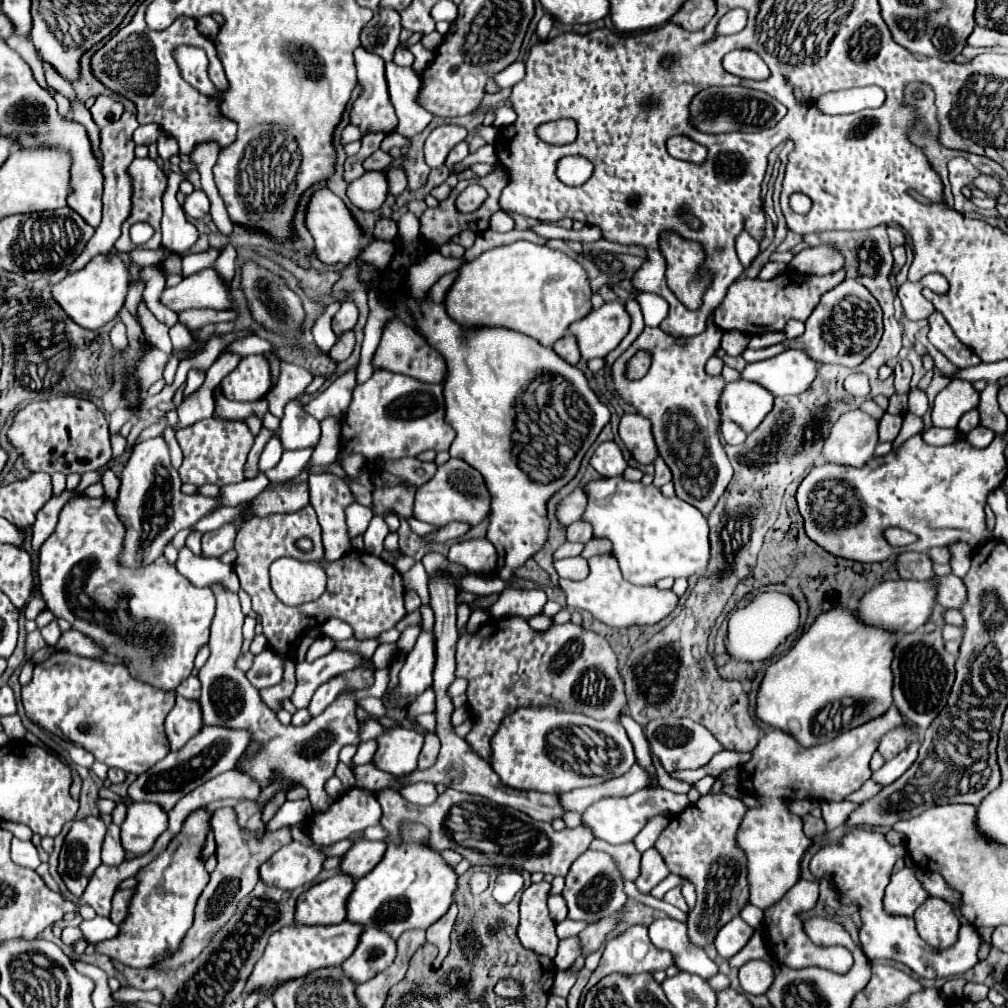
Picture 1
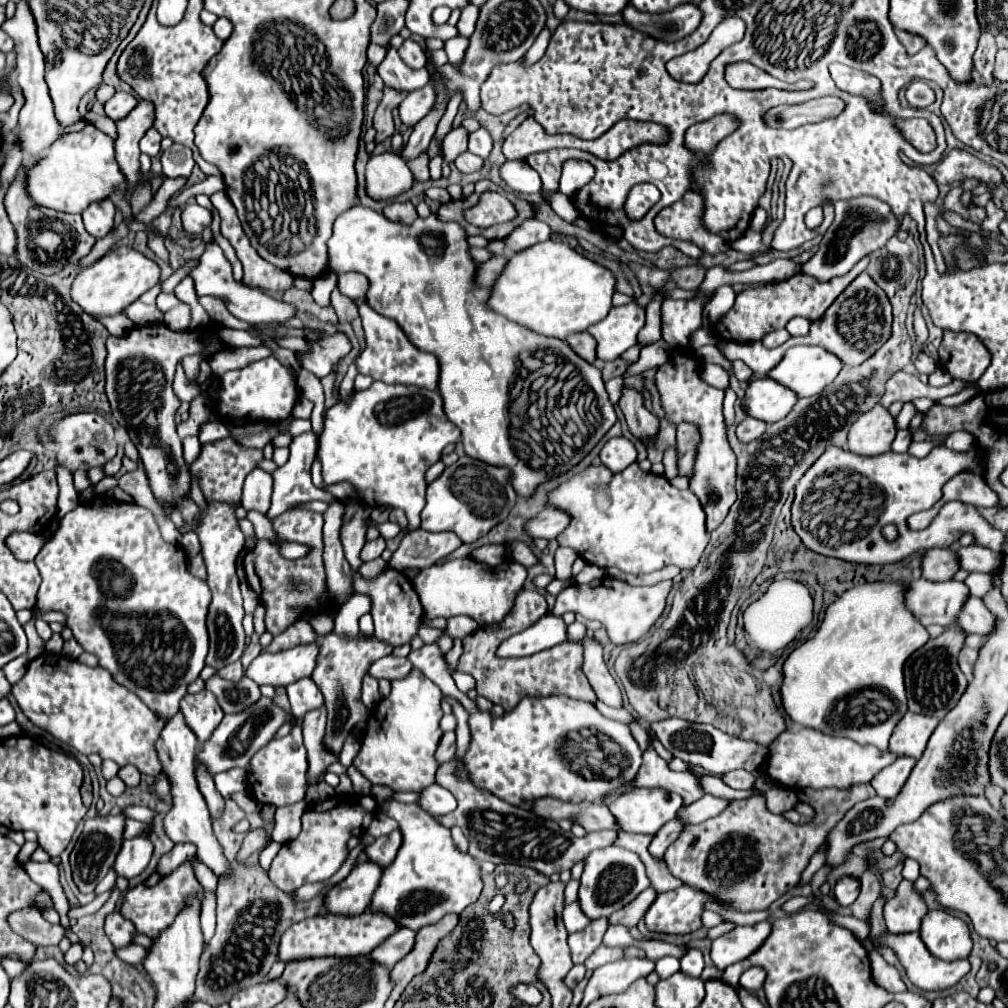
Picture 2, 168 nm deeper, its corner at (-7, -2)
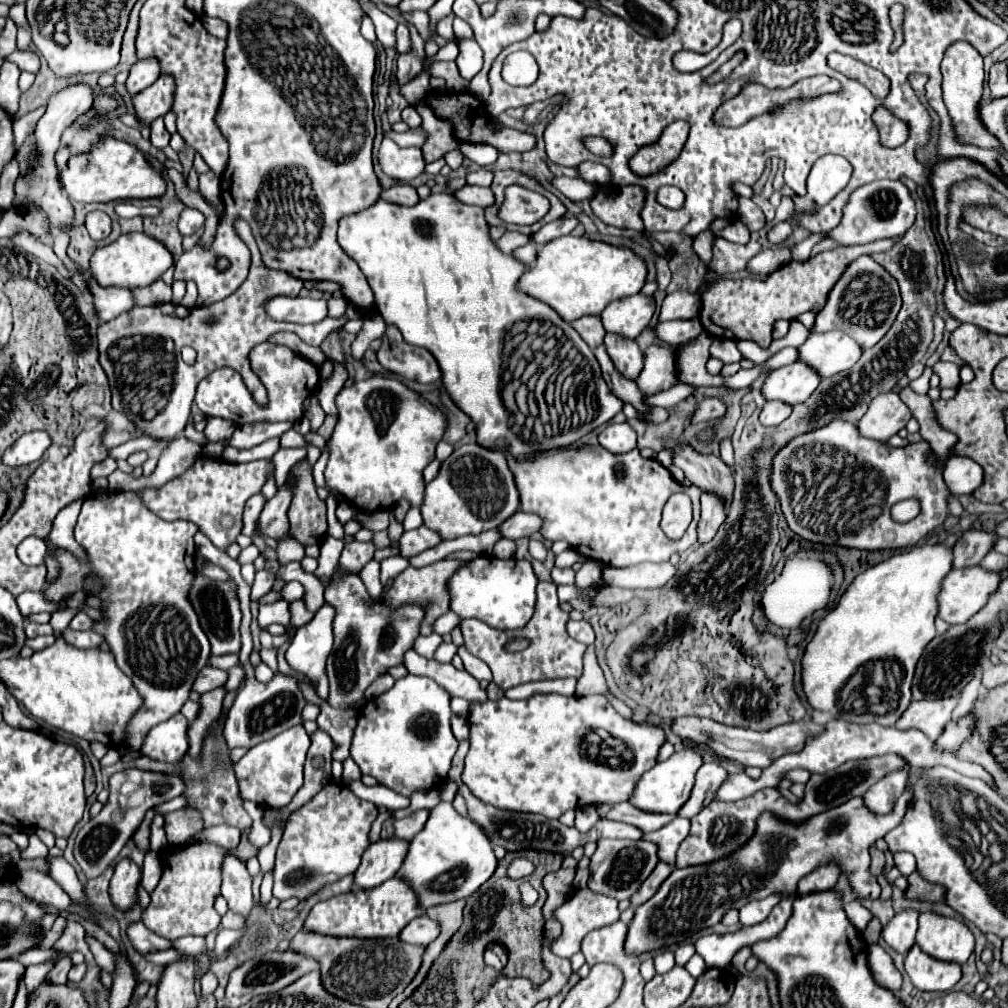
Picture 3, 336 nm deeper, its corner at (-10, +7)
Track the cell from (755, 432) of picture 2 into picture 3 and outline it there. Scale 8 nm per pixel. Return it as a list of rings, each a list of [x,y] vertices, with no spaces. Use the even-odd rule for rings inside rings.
[[[767,400],[763,410],[761,410],[761,418],[759,420],[765,426],[777,426],[783,420],[789,418],[791,410],[793,410],[793,406],[789,406],[789,404],[781,404],[779,400]]]

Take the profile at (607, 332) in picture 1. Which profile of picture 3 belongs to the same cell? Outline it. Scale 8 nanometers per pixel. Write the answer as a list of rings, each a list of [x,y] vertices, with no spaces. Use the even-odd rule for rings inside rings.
[[[635,294],[609,304],[603,310],[601,318],[607,332],[623,334],[627,338],[637,338],[643,332],[643,328],[651,322],[653,314],[655,314],[653,296]]]

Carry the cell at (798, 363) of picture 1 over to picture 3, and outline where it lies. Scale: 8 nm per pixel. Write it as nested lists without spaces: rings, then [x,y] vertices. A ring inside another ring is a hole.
[[[813,332],[807,342],[799,346],[799,360],[817,368],[817,372],[827,378],[837,372],[849,370],[861,358],[863,348],[845,332]]]

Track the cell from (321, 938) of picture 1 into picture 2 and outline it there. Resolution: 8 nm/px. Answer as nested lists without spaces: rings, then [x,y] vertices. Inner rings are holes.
[[[364,911],[354,917],[342,917],[342,915],[316,915],[310,919],[304,919],[300,923],[294,923],[286,929],[282,935],[280,947],[278,947],[278,959],[280,961],[294,961],[302,957],[360,957],[368,955],[378,943],[382,943],[390,933],[396,931],[396,923],[382,915]]]

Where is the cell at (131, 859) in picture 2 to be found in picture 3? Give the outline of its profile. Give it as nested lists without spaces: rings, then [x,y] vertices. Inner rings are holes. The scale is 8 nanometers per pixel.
[[[121,860],[109,884],[109,896],[119,912],[129,912],[137,902],[137,886],[141,882],[141,868],[131,860]]]

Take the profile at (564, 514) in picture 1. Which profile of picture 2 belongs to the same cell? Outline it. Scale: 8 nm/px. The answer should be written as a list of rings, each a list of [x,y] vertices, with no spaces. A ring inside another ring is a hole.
[[[546,507],[544,511],[540,511],[536,519],[532,519],[526,525],[526,529],[534,539],[554,539],[558,537],[558,533],[562,533],[562,529],[568,527],[568,523],[570,523],[568,513],[560,513],[560,509]]]

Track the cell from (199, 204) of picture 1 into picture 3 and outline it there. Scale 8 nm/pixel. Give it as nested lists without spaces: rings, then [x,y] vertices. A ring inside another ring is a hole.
[[[185,208],[185,210],[181,212],[181,218],[179,218],[177,228],[179,228],[179,232],[181,232],[183,236],[191,236],[191,234],[195,234],[195,232],[203,226],[203,222],[205,222],[205,218],[203,218],[203,214],[201,214],[199,210]]]

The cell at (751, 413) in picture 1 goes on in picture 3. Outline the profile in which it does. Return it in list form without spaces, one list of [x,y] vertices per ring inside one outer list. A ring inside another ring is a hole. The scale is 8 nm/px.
[[[799,360],[773,370],[767,376],[761,392],[767,400],[781,400],[793,406],[805,402],[819,382],[821,376],[817,376],[817,370],[809,368],[809,364],[801,364]]]

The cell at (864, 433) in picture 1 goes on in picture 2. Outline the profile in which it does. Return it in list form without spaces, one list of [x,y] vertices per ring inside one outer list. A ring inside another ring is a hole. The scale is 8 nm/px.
[[[876,405],[870,411],[862,413],[858,421],[848,431],[848,449],[850,453],[862,457],[874,457],[890,451],[890,443],[894,441],[896,425],[894,417],[888,409]]]

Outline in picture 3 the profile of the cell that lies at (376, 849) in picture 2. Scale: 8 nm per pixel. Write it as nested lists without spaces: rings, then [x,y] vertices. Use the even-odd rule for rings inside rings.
[[[415,810],[411,816],[395,820],[395,836],[411,840],[419,830],[423,830],[427,816],[429,816],[429,810]]]

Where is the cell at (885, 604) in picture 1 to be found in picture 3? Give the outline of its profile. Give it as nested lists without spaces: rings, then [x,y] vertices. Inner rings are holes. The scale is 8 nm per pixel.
[[[981,566],[951,570],[941,584],[939,618],[949,624],[965,624],[987,604],[999,584],[1001,574]]]

